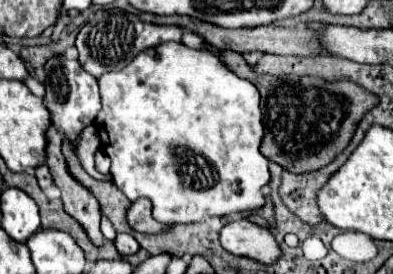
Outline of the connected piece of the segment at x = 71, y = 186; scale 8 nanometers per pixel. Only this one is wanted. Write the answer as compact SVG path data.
M49 127L47 137L49 137L47 165L49 165L51 173L53 173L55 185L61 189L63 205L65 205L67 213L71 213L71 217L81 221L85 231L89 231L91 241L95 241L95 245L101 245L105 237L99 231L99 219L101 219L99 203L97 203L95 195L69 173L67 161L65 161L63 151L61 151L63 139L53 137L53 127Z

